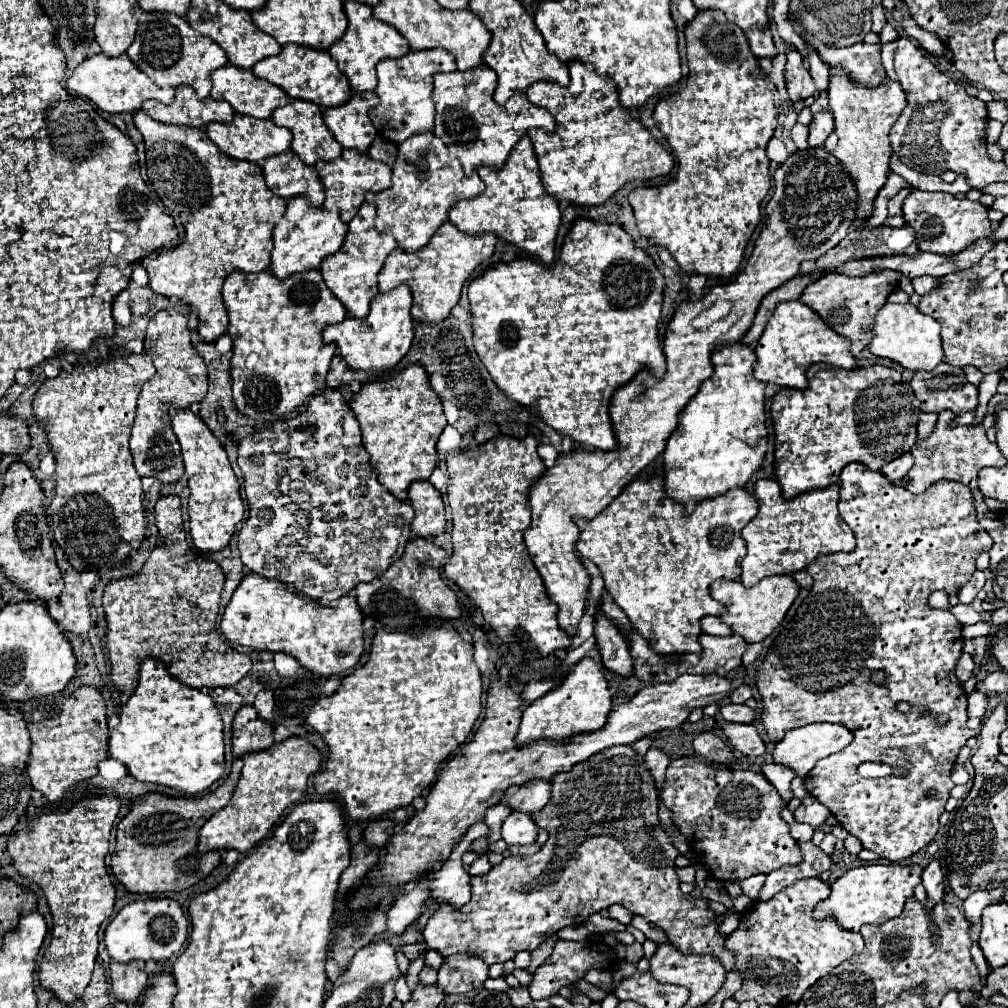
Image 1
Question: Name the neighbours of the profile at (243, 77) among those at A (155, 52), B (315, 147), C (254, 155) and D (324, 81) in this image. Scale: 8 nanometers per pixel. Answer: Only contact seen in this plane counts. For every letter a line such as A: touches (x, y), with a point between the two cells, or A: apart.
A: touches (210, 76)
B: touches (279, 106)
C: touches (252, 116)
D: touches (271, 83)

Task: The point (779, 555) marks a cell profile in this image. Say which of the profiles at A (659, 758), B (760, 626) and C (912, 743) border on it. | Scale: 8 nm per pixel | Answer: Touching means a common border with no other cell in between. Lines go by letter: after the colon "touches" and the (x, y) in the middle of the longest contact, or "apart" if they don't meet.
A: apart
B: touches (763, 578)
C: touches (845, 524)

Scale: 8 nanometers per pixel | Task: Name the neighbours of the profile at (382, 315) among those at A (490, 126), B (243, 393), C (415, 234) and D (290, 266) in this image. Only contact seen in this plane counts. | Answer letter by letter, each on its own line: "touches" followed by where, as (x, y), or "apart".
A: apart
B: touches (323, 331)
C: apart
D: apart

